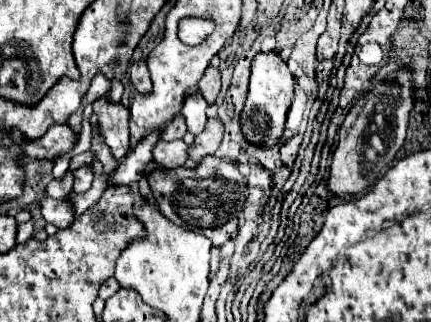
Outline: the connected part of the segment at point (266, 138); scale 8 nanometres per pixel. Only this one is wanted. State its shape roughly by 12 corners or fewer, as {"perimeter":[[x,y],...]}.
{"perimeter":[[259,52],[241,128],[275,146],[295,78],[277,52]]}

